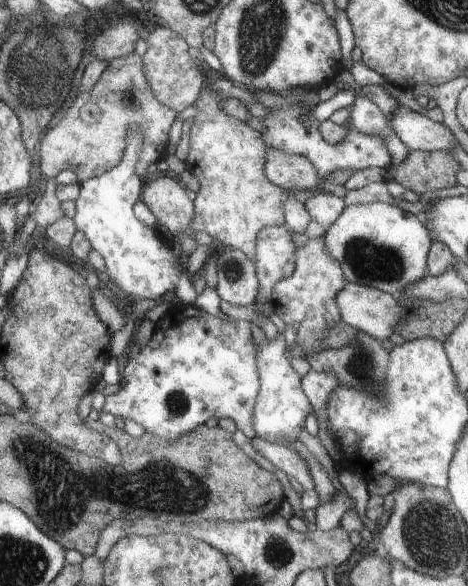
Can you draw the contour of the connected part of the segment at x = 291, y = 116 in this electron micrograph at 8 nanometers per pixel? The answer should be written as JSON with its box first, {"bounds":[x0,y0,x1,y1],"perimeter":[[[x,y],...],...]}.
{"bounds":[261,105,391,180],"perimeter":[[[297,105],[296,107],[288,106],[277,109],[273,107],[268,115],[265,115],[261,122],[264,129],[261,134],[268,148],[277,149],[290,155],[299,154],[306,156],[326,180],[333,171],[339,168],[350,168],[355,171],[366,169],[367,167],[387,168],[391,164],[391,154],[385,144],[384,137],[376,137],[360,130],[348,126],[347,136],[336,145],[329,144],[324,137],[319,136],[319,122],[312,115],[310,110]]]}

